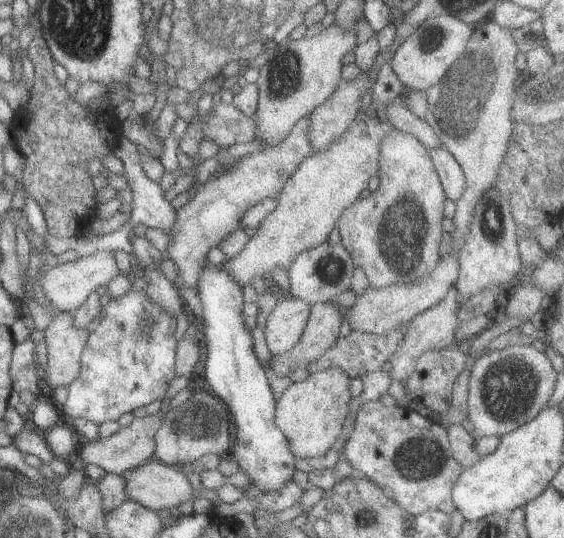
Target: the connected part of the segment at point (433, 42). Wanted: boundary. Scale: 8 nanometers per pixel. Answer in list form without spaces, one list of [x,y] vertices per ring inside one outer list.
[[[453,16],[427,18],[396,47],[388,62],[404,87],[408,90],[426,91],[431,86],[441,85],[452,64],[458,64],[463,57],[462,54],[465,55],[466,43],[474,30],[475,25]]]

